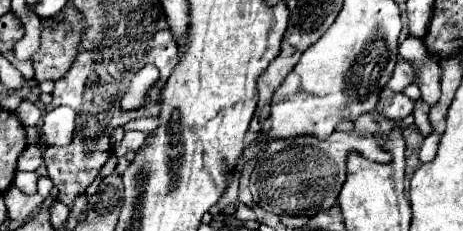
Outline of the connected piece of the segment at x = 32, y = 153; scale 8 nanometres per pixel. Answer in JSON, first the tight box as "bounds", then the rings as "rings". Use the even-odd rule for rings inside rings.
{"bounds":[18,145,42,171],"rings":[[[28,145],[24,149],[24,153],[18,159],[18,169],[20,171],[38,171],[38,167],[42,165],[42,151],[36,145]]]}

